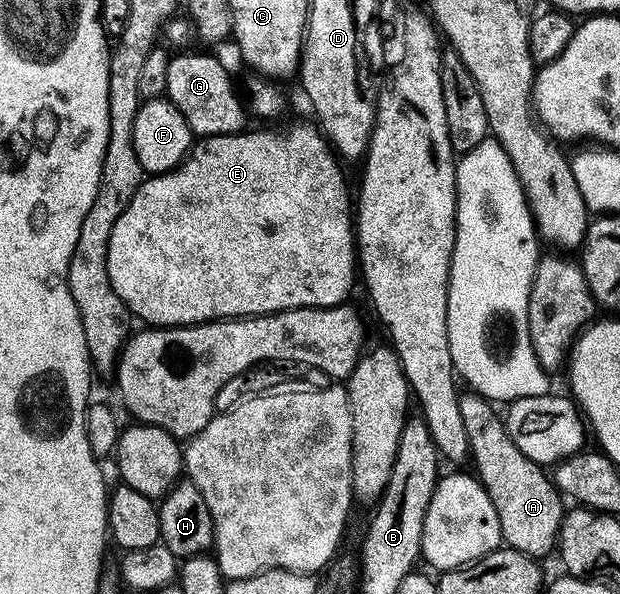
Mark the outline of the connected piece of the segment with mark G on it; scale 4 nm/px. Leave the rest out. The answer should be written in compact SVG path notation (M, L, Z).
M177 52L170 57L167 68L165 94L169 101L183 112L187 124L193 129L194 135L208 136L211 134L240 134L246 129L245 114L246 107L237 99L237 94L233 91L233 82L229 79L229 74L225 71L225 66L217 58L212 58L209 54L185 54L189 52Z

